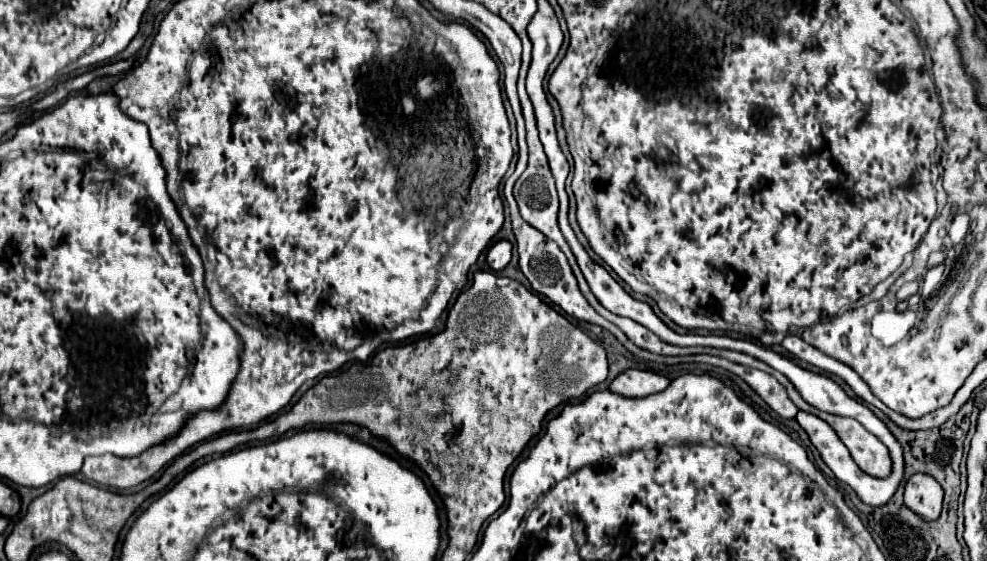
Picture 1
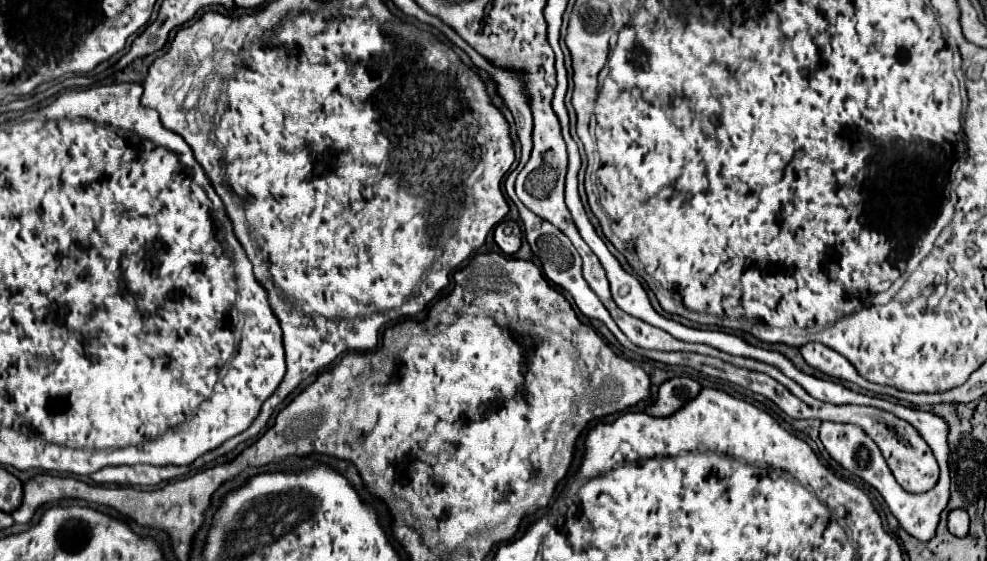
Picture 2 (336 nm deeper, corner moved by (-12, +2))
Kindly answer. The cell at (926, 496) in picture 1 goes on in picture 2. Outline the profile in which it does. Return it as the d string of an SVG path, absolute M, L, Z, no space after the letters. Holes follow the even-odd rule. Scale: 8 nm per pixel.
M953 509L947 517L947 527L955 537L965 537L969 529L969 515L965 509Z

